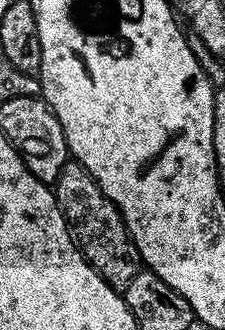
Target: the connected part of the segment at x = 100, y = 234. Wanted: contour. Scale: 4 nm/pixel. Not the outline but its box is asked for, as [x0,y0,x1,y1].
[54,160,142,291]

